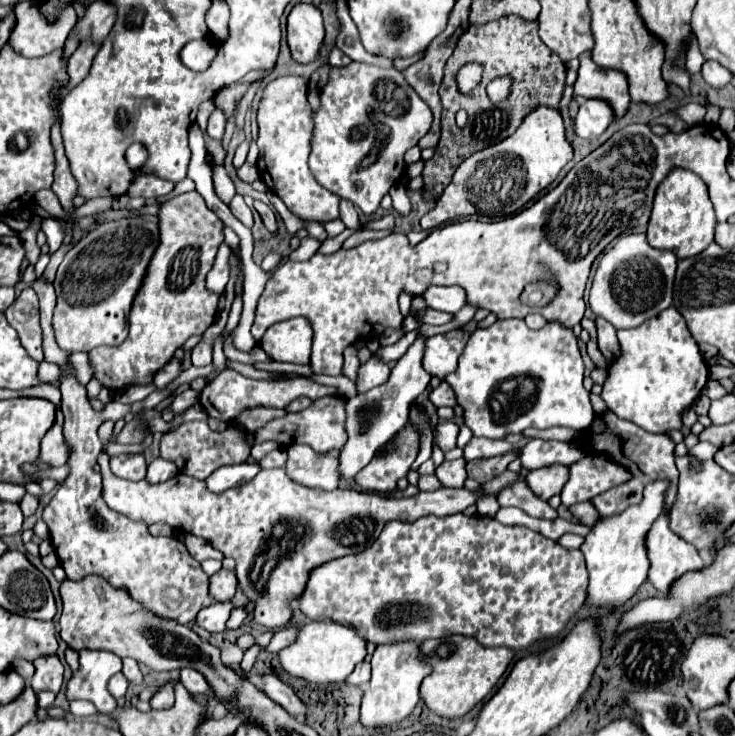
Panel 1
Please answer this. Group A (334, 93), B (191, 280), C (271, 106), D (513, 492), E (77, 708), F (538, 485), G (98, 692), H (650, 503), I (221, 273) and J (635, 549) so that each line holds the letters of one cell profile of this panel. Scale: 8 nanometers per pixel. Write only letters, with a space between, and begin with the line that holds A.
A
B
C
D
E
F
G
H J
I

